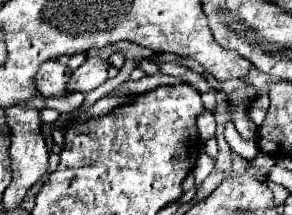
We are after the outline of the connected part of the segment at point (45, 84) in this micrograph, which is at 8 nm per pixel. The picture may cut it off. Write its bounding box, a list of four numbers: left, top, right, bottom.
[36,61,72,95]

